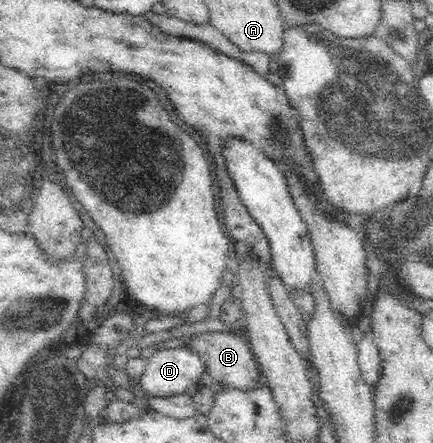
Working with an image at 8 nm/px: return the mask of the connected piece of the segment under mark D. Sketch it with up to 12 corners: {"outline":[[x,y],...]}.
{"outline":[[187,348],[147,356],[138,383],[149,397],[186,391],[204,371]]}

